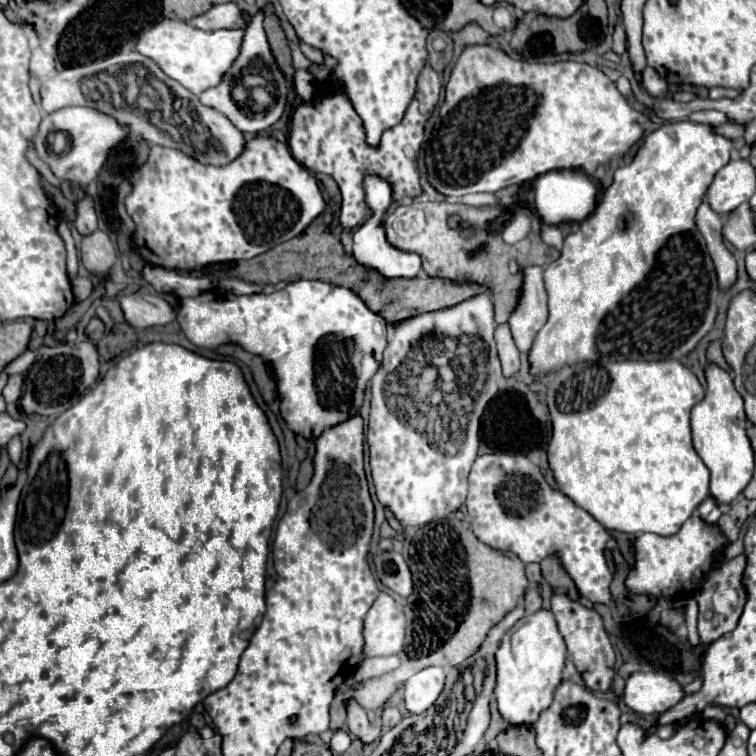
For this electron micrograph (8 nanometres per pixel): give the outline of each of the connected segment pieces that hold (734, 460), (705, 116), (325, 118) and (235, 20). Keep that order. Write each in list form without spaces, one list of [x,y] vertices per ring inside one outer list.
[[[708,364],[704,374],[706,396],[692,408],[692,440],[698,456],[710,470],[710,494],[718,504],[728,504],[748,486],[754,470],[754,452],[744,428],[744,400],[736,392],[732,376],[718,364]]]
[[[704,110],[704,112],[696,112],[690,116],[692,122],[702,122],[702,124],[710,124],[710,126],[720,126],[726,122],[726,114],[718,112],[718,110]]]
[[[426,64],[418,76],[416,82],[416,94],[412,102],[408,104],[408,110],[402,118],[402,122],[396,128],[390,128],[380,138],[380,144],[372,148],[366,142],[366,132],[360,116],[352,108],[352,102],[348,100],[346,92],[332,84],[326,92],[316,82],[316,94],[310,102],[302,102],[294,108],[290,118],[290,134],[288,134],[288,146],[292,156],[310,172],[324,172],[330,174],[342,192],[342,206],[340,206],[340,224],[344,232],[354,232],[356,226],[360,226],[366,216],[370,214],[370,208],[364,200],[364,176],[376,174],[388,180],[392,184],[392,202],[402,202],[404,198],[416,198],[422,194],[420,188],[420,172],[418,172],[418,150],[424,138],[424,124],[434,112],[440,96],[440,76],[438,72]]]
[[[228,2],[228,4],[212,6],[206,14],[200,14],[200,16],[188,20],[188,24],[192,24],[194,28],[200,28],[200,30],[242,28],[244,18],[242,18],[242,10],[234,2]]]

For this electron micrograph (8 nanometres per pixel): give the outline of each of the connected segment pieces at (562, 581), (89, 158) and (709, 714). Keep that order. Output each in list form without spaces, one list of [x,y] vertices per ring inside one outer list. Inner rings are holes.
[[[546,556],[542,562],[540,562],[540,568],[542,568],[542,574],[544,578],[550,582],[552,590],[556,592],[566,592],[572,600],[578,600],[578,592],[576,592],[576,586],[572,582],[572,578],[568,576],[568,572],[564,570],[562,562],[558,560],[558,556]]]
[[[64,108],[64,110],[58,110],[54,114],[48,114],[42,120],[40,130],[36,134],[36,140],[34,140],[34,148],[36,148],[36,154],[50,166],[50,170],[54,172],[56,178],[68,180],[68,182],[74,182],[80,186],[88,186],[92,180],[96,180],[102,164],[108,158],[108,152],[128,136],[130,136],[130,132],[126,128],[120,128],[120,124],[114,118],[102,114],[94,108]],[[50,132],[68,134],[70,150],[64,154],[48,154],[46,136]]]
[[[709,705],[702,713],[704,720],[714,720],[720,724],[723,724],[727,716],[725,710],[716,705]]]

